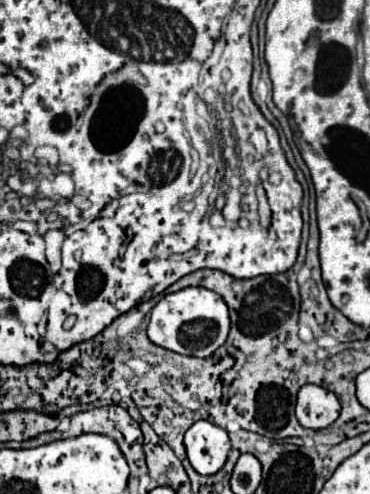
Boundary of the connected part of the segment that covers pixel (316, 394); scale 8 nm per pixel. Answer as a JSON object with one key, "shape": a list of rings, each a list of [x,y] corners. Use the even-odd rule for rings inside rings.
{"shape":[[[303,385],[297,397],[295,415],[307,429],[325,429],[339,417],[341,405],[335,393],[319,385]]]}

